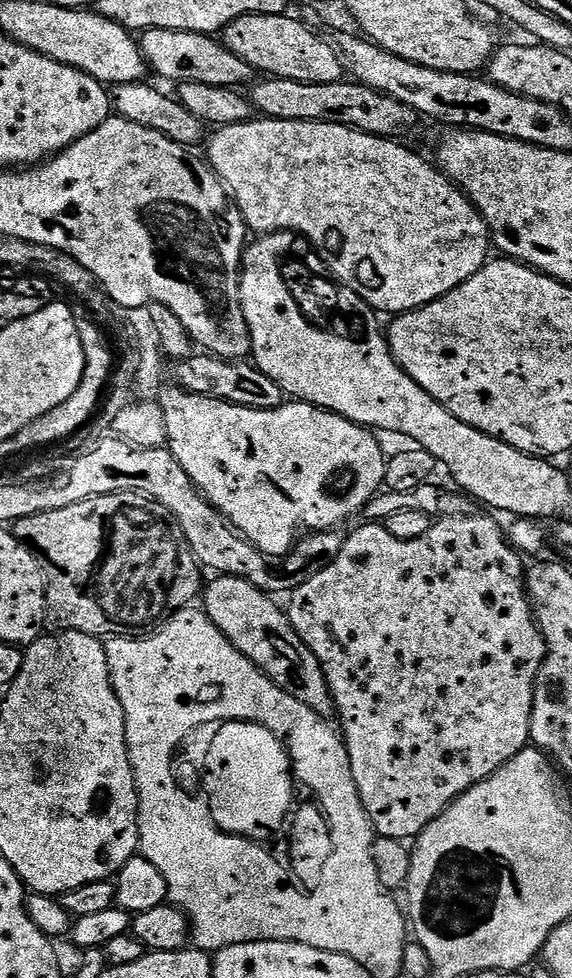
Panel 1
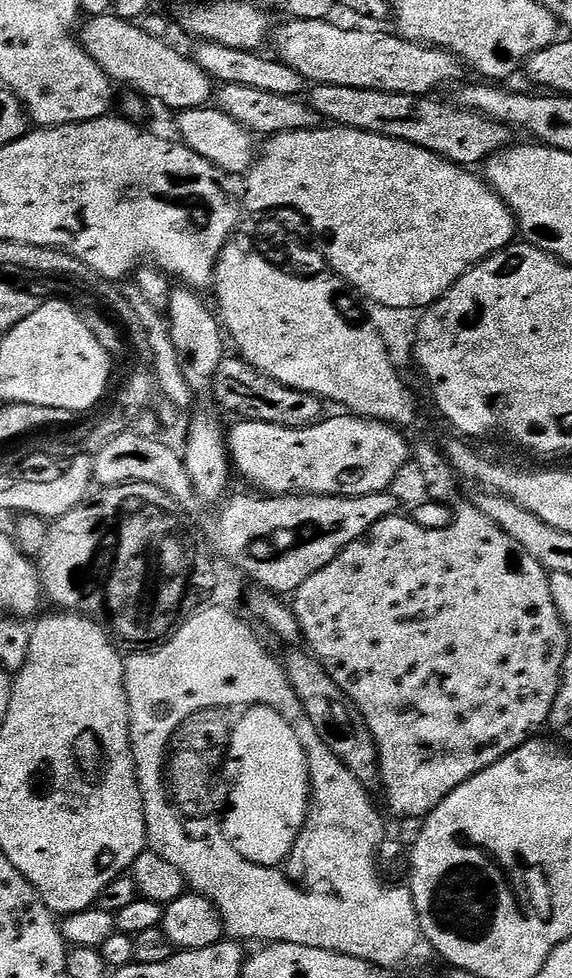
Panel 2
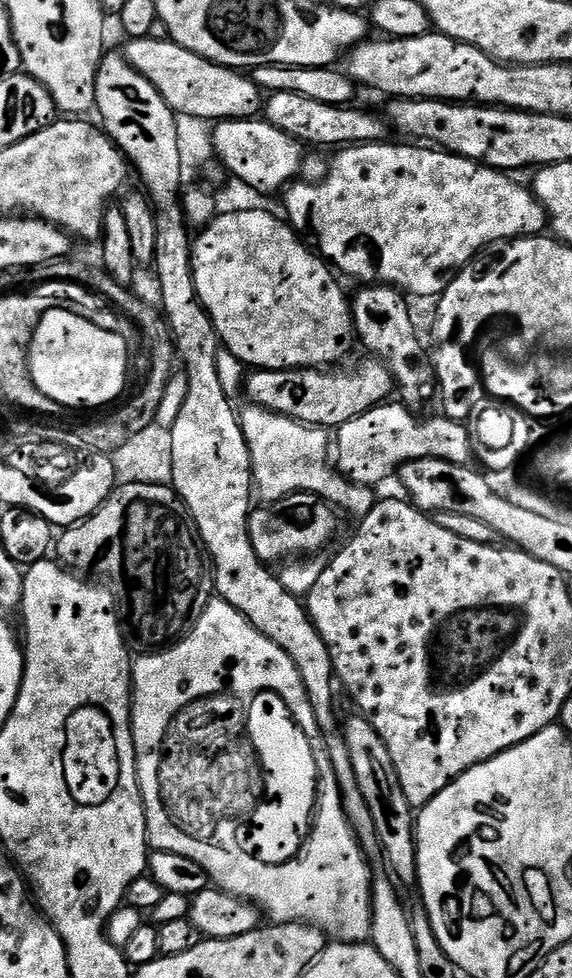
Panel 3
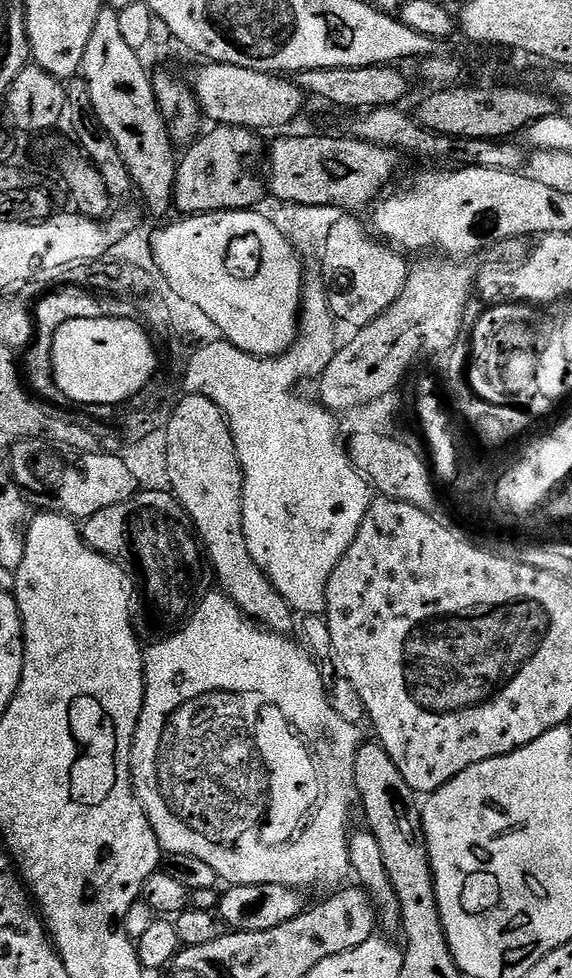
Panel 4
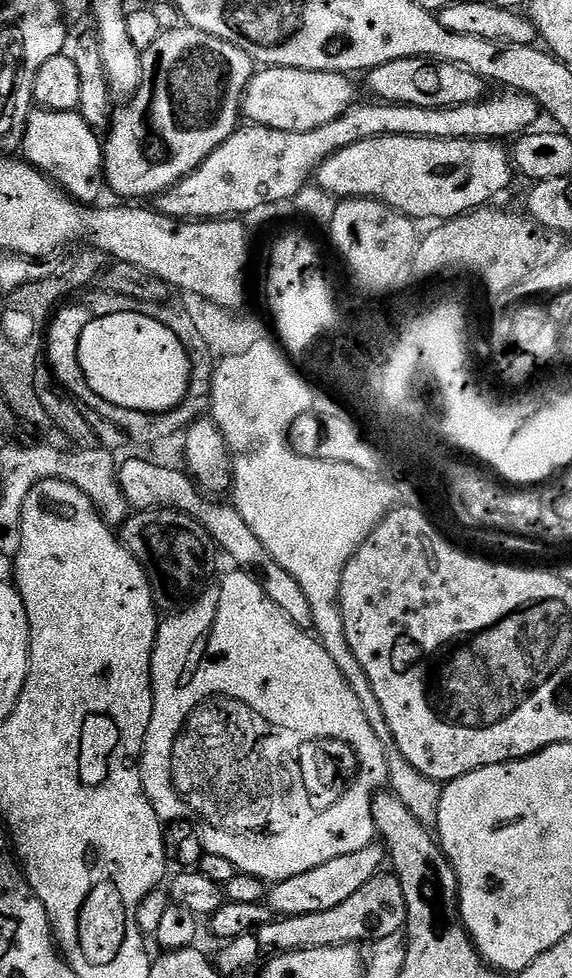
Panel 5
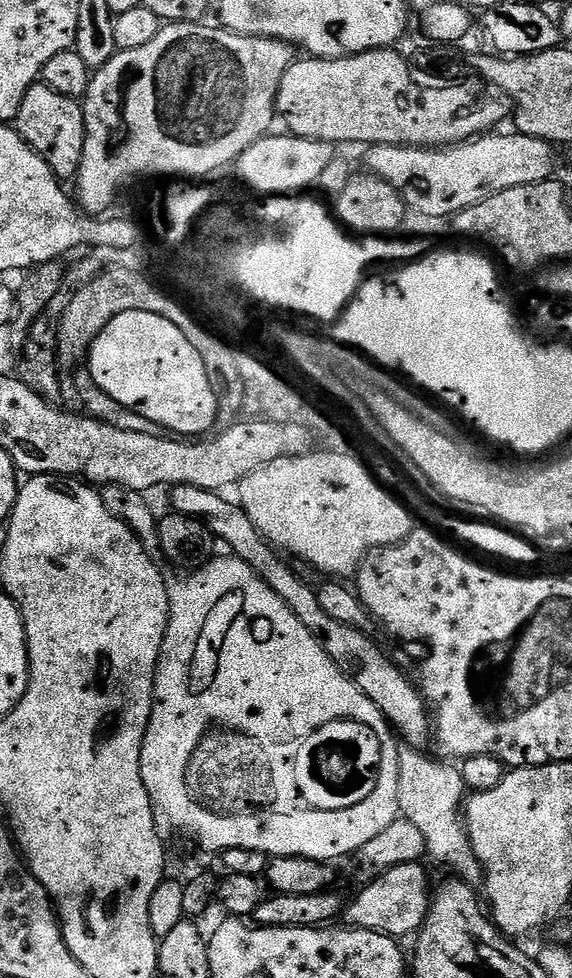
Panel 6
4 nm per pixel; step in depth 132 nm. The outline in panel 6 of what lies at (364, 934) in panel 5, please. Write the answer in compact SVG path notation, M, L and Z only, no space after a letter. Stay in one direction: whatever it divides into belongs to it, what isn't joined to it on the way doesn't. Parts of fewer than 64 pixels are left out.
M423 863L403 864L379 873L367 881L368 885L346 904L347 923L353 928L381 932L399 938L419 932L428 917L428 907L432 904L433 885L428 885L428 872Z

